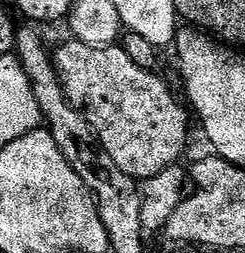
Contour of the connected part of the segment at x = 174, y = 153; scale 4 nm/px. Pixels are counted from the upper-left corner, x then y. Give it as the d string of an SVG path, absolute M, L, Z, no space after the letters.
M82 45L77 49L78 56L70 67L68 91L75 100L82 99L82 116L100 137L112 161L135 181L151 179L156 173L175 166L186 151L191 116L188 111L186 116L173 89L158 73L136 65L120 45Z

